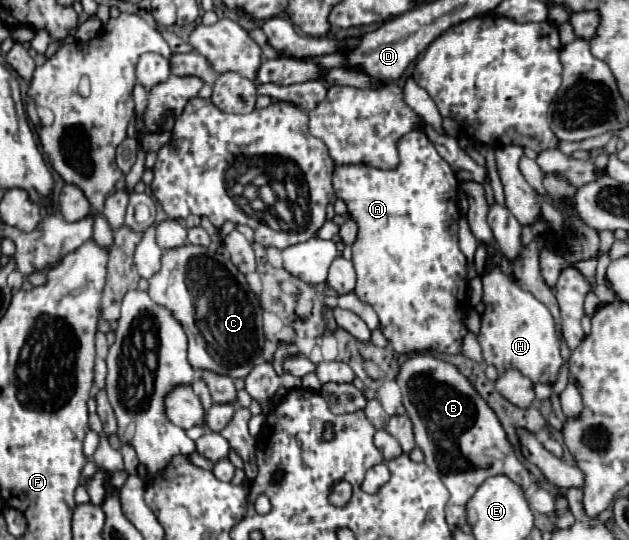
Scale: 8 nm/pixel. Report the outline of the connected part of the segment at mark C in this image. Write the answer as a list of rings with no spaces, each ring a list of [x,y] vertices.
[[[185,244],[183,248],[169,248],[161,256],[161,270],[149,278],[149,296],[169,308],[175,318],[183,324],[189,338],[189,362],[195,370],[213,370],[217,374],[237,374],[237,378],[245,378],[255,364],[263,360],[261,346],[265,342],[261,312],[263,308],[257,302],[255,292],[249,288],[245,276],[233,266],[227,254],[215,250],[215,246],[195,246]]]

